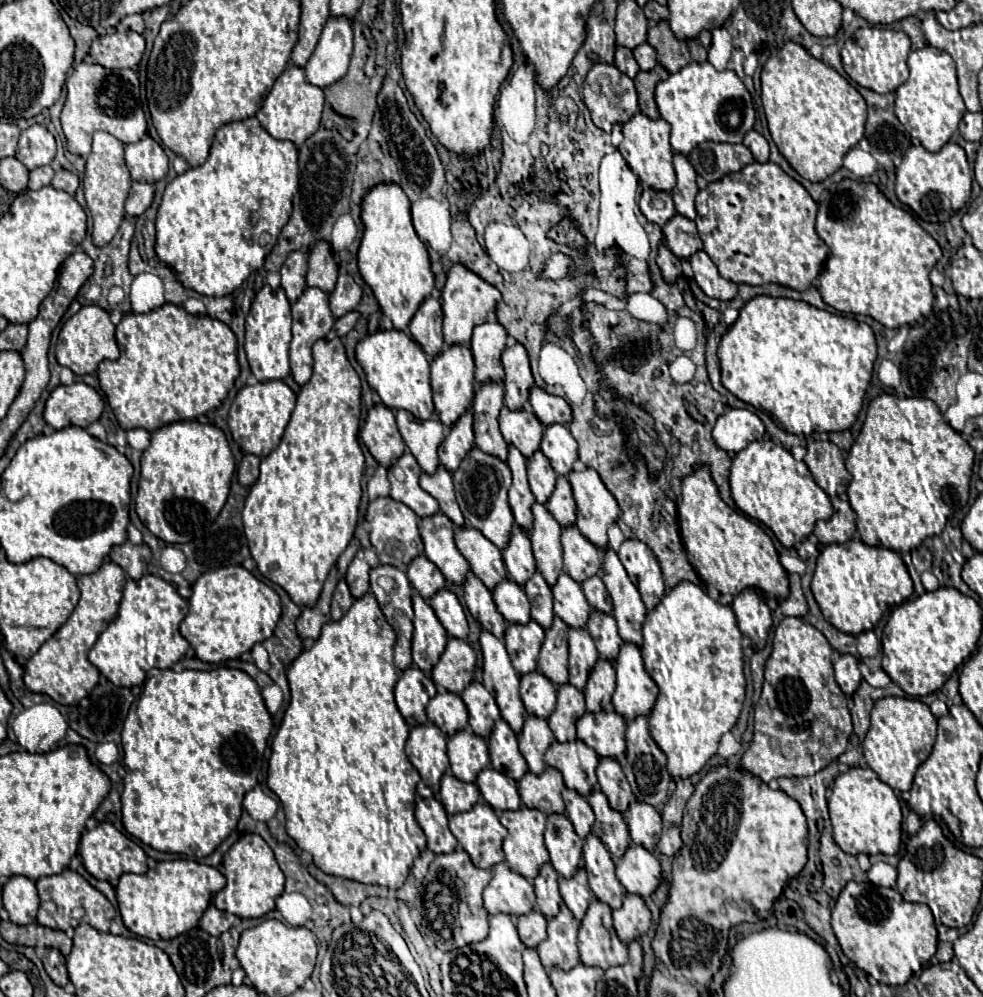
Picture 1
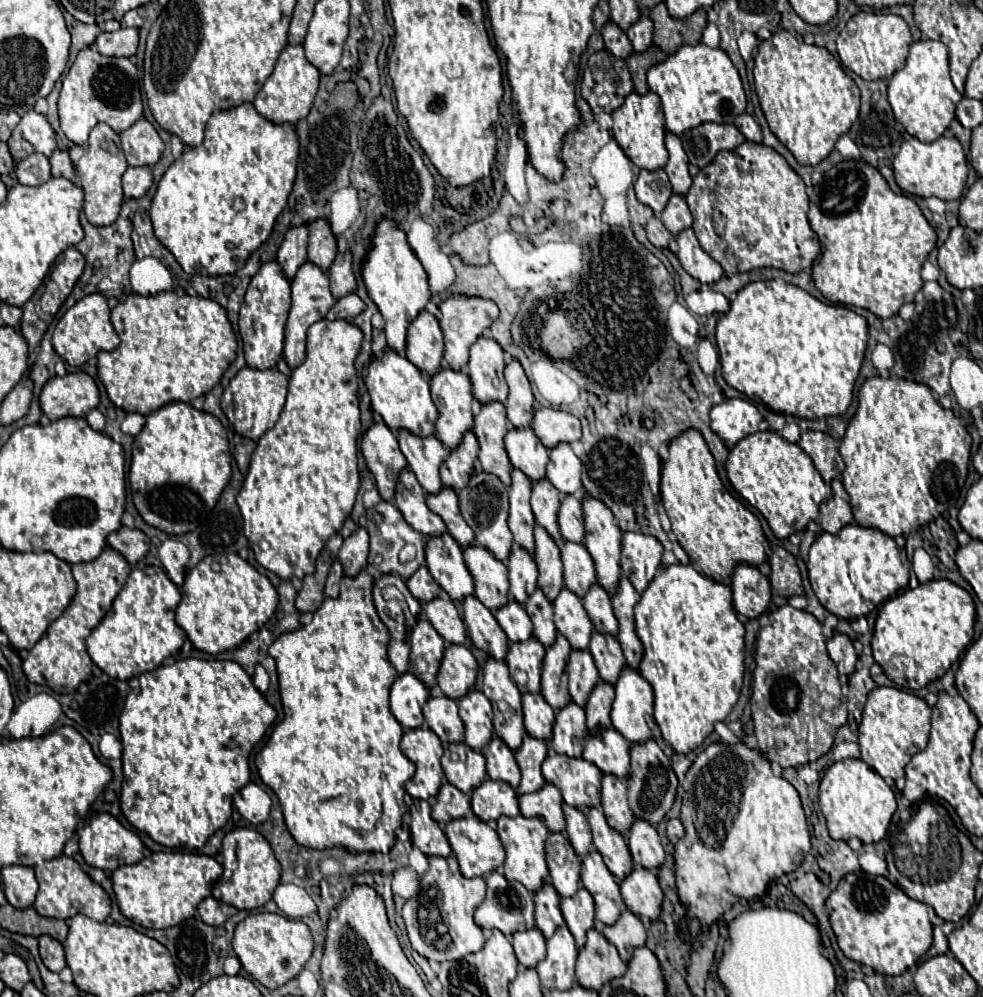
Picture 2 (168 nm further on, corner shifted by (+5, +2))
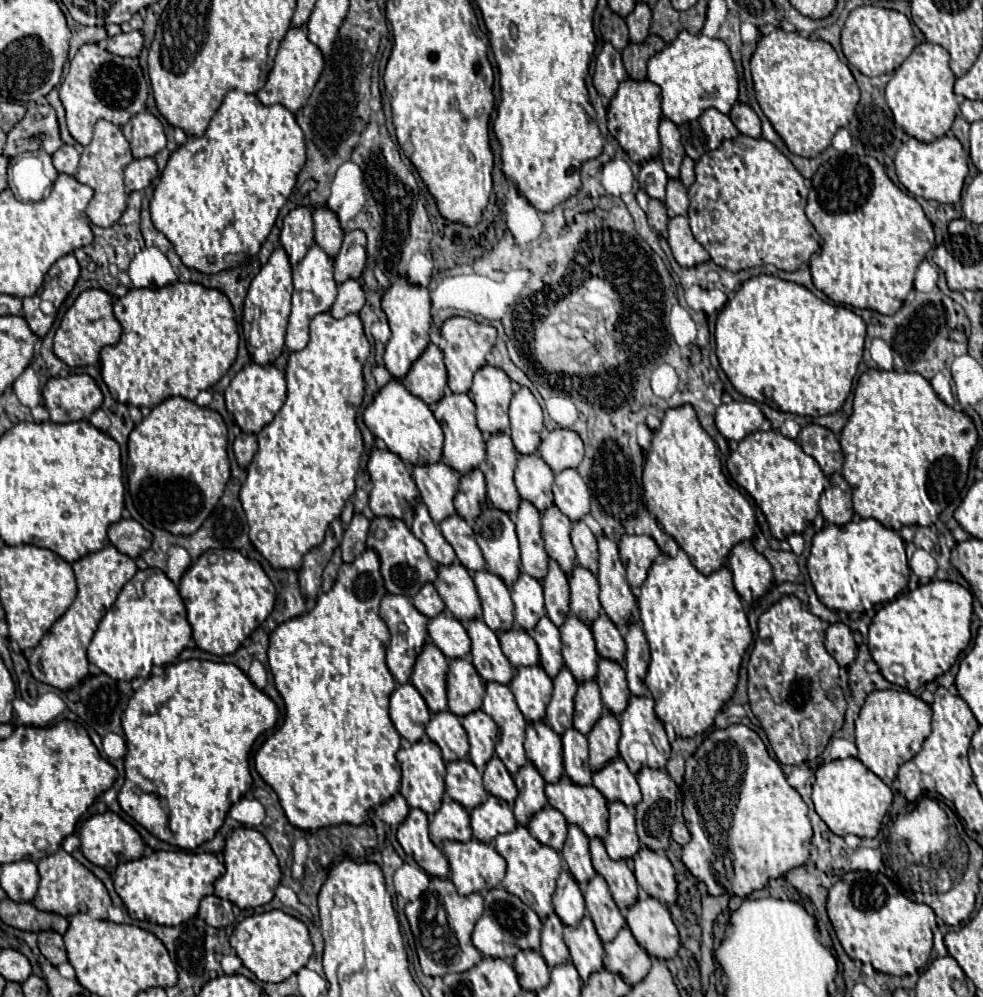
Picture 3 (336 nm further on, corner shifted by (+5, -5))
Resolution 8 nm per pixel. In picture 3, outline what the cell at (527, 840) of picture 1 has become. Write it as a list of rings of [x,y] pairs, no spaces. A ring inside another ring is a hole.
[[[521,824],[513,832],[499,834],[495,838],[495,850],[507,862],[507,874],[503,878],[503,888],[507,888],[507,892],[519,896],[527,906],[531,906],[537,912],[539,918],[547,918],[553,912],[551,896],[555,892],[555,880],[557,880],[559,872],[563,870],[563,862],[561,862],[559,854],[551,846],[541,844],[537,838],[533,838],[531,832]]]

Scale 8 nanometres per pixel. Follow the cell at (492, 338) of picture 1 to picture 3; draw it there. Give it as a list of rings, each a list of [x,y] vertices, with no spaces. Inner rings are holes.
[[[483,364],[471,386],[471,400],[477,406],[477,426],[483,432],[509,432],[509,400],[513,396],[513,386],[509,376],[493,366]]]

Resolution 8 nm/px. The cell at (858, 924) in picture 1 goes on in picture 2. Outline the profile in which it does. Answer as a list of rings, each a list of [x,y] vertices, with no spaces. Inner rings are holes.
[[[849,873],[849,875],[845,875],[839,881],[837,889],[827,897],[827,913],[829,913],[831,927],[837,935],[839,949],[845,953],[845,957],[849,957],[849,959],[853,959],[861,965],[873,967],[875,971],[879,971],[883,975],[901,975],[903,971],[907,971],[915,965],[917,959],[921,959],[927,953],[927,949],[933,943],[934,925],[930,916],[932,910],[931,906],[907,897],[889,879],[869,875],[869,873],[861,873],[861,875]]]

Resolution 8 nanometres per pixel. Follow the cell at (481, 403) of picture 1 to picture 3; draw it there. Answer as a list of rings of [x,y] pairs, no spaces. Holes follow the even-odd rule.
[[[505,432],[489,434],[485,440],[487,460],[485,460],[485,482],[487,482],[487,498],[491,504],[505,512],[515,512],[521,496],[513,482],[513,470],[517,460],[517,450],[511,438]]]

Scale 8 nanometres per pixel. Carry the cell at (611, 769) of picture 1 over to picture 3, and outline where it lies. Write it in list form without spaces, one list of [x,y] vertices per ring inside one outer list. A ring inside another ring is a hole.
[[[615,800],[609,804],[609,830],[603,838],[607,854],[611,858],[631,858],[637,848],[641,846],[637,832],[635,832],[635,818],[633,810],[627,808],[623,802]]]

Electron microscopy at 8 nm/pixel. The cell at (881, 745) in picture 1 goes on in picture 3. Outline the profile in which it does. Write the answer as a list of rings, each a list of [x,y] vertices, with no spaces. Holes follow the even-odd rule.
[[[877,690],[867,696],[855,722],[855,744],[859,760],[881,780],[895,780],[901,764],[909,762],[931,734],[931,706],[921,698],[899,690]]]

